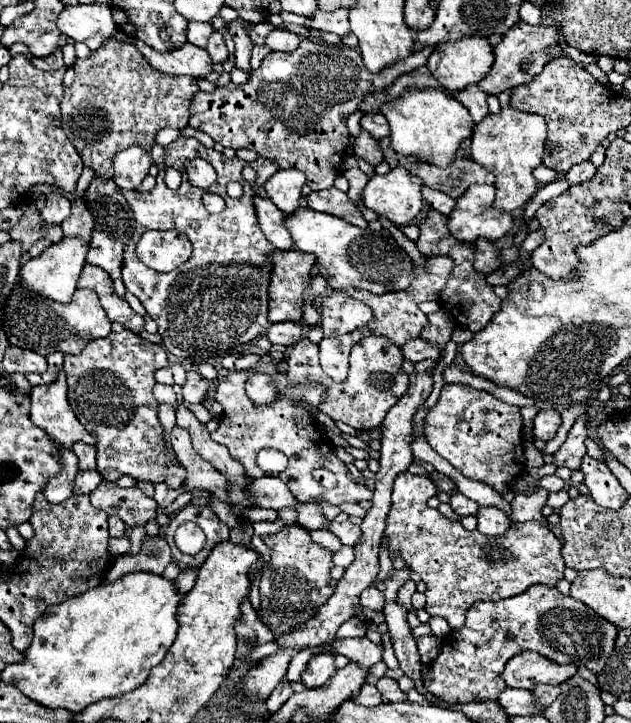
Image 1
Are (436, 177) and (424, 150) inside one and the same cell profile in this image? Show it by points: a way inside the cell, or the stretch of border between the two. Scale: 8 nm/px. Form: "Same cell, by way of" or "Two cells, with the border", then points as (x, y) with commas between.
Two cells, with the border (397, 153), (404, 157), (418, 158), (421, 162), (426, 162), (428, 165), (436, 167), (450, 166), (455, 161), (456, 153)

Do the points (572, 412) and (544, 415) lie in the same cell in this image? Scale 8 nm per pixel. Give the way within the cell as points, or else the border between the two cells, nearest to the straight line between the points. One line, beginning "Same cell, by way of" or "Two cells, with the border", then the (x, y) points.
Two cells, with the border (547, 443), (549, 442), (549, 440), (553, 440), (553, 438), (555, 438), (562, 424), (560, 410)

